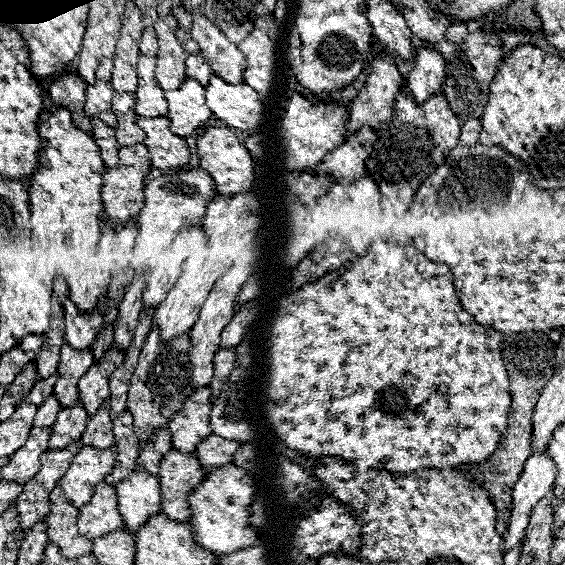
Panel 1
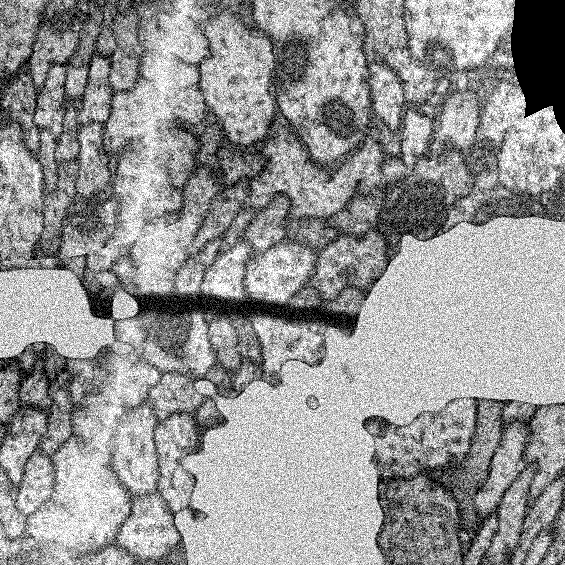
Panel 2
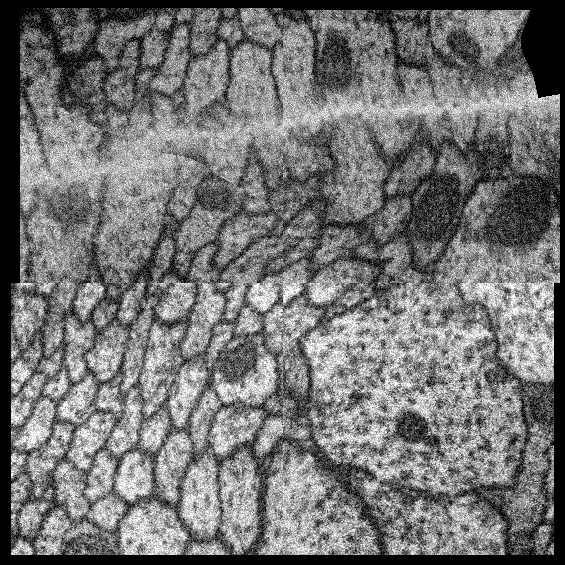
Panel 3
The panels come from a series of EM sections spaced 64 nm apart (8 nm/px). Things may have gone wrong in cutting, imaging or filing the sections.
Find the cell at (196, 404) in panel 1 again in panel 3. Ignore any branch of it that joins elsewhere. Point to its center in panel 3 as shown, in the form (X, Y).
(190, 385)

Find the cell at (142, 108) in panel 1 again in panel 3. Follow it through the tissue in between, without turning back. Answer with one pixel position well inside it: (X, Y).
(170, 78)

